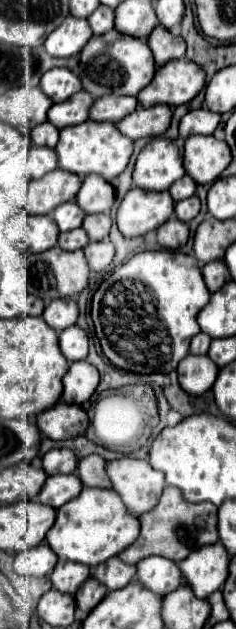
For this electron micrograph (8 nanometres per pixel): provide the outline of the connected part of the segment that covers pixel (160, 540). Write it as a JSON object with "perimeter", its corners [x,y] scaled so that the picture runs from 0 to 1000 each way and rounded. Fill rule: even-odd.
{"perimeter":[[[708,773],[691,779],[691,789],[682,789],[665,808],[589,820],[589,827],[597,827],[589,855],[504,881],[504,887],[538,897],[581,897],[589,890],[606,890],[623,884],[648,884],[648,881],[691,884],[699,878],[725,878],[716,881],[725,890],[767,893],[775,887],[792,887],[843,868],[911,865],[928,859],[928,849],[919,849],[919,804],[903,804],[894,798],[809,801],[775,792],[767,779],[750,779],[733,773]],[[716,855],[733,855],[733,859],[716,859]]]}

